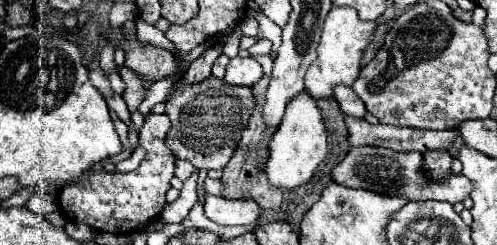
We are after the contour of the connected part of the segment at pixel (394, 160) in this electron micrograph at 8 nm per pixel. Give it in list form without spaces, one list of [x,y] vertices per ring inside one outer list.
[[[377,146],[351,148],[349,154],[343,158],[343,162],[333,170],[333,180],[349,188],[365,188],[379,194],[403,194],[409,200],[441,200],[441,202],[455,204],[455,202],[463,202],[471,194],[473,184],[465,176],[453,174],[445,182],[431,182],[421,172],[421,160],[423,158],[419,152],[395,152]]]

